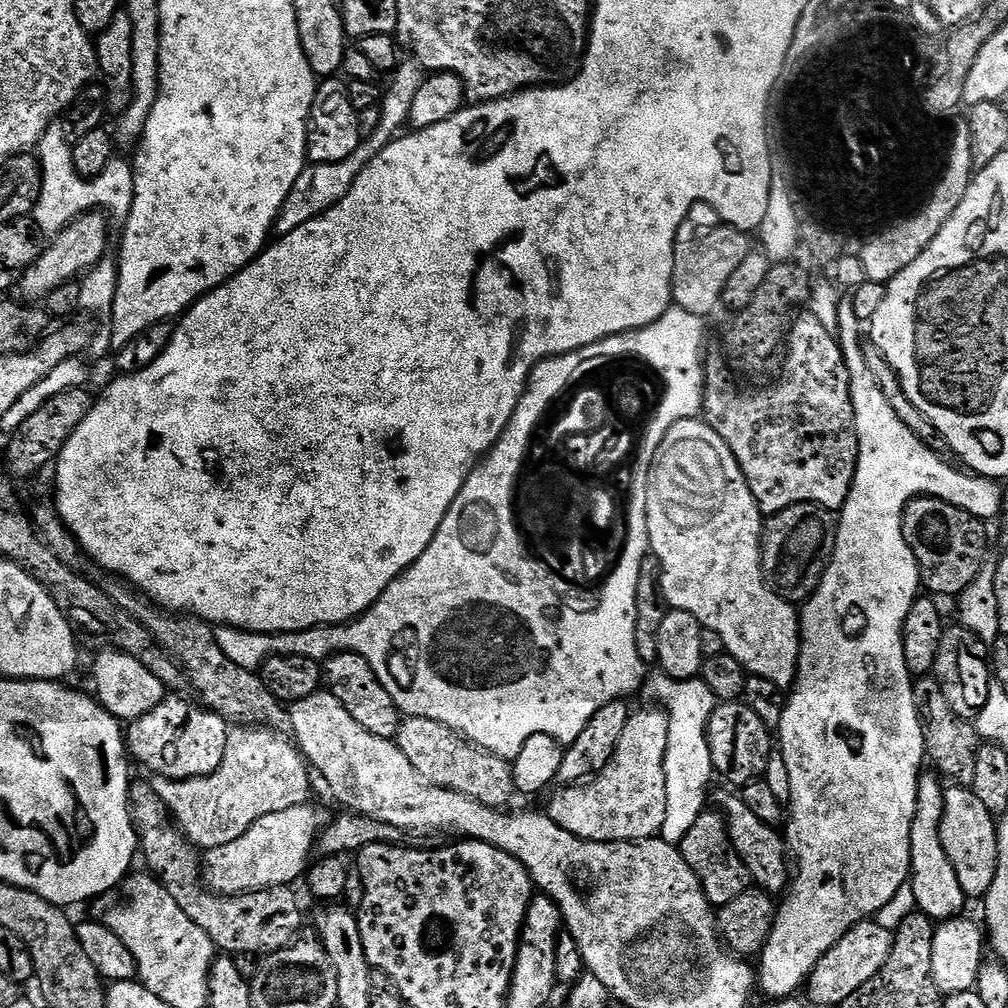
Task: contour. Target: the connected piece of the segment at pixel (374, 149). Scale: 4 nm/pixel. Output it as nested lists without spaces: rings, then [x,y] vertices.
[[[404,62],[397,67],[394,75],[391,77],[391,80],[393,80],[392,85],[388,88],[388,93],[385,96],[383,93],[382,96],[384,113],[380,116],[380,125],[369,136],[367,133],[366,138],[361,139],[358,150],[354,150],[354,154],[350,154],[350,158],[346,158],[342,162],[334,162],[333,164],[309,163],[304,167],[302,174],[298,174],[298,182],[294,182],[294,186],[290,190],[290,194],[286,198],[286,202],[276,219],[274,232],[277,237],[282,237],[294,230],[298,230],[298,226],[306,226],[306,222],[318,218],[323,212],[330,210],[338,202],[342,202],[342,198],[346,198],[346,194],[350,194],[350,186],[354,186],[358,174],[362,174],[365,166],[387,144],[391,144],[393,140],[397,139],[398,133],[401,131],[399,128],[405,127],[408,124],[410,105],[414,103],[414,98],[418,94],[418,86],[422,86],[425,78],[425,69],[415,62],[409,62],[409,64]]]

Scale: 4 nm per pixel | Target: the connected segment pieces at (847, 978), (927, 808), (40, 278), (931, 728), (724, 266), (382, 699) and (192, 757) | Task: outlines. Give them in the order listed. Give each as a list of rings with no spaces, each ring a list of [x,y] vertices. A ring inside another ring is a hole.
[[[875,919],[863,920],[862,923],[852,927],[824,955],[818,962],[818,966],[814,966],[806,985],[806,992],[809,992],[807,995],[810,997],[811,1003],[839,1006],[843,1000],[850,998],[850,994],[854,994],[859,988],[866,986],[866,982],[870,982],[870,978],[874,978],[874,974],[878,974],[878,970],[882,970],[882,966],[886,966],[886,962],[890,958],[893,935],[893,929],[889,925],[878,924]]]
[[[921,773],[915,812],[912,814],[910,883],[917,909],[933,920],[941,922],[961,915],[968,897],[962,890],[954,866],[946,856],[945,847],[941,844],[941,822],[945,812],[944,786],[941,786],[941,779],[935,773],[929,773]]]
[[[100,210],[79,216],[73,224],[67,224],[54,237],[45,247],[38,262],[34,262],[34,266],[24,269],[18,280],[18,288],[20,284],[20,292],[25,296],[25,301],[43,301],[44,297],[49,296],[58,286],[75,281],[81,274],[87,273],[105,259],[107,252],[104,251],[108,248],[108,224],[104,221],[104,216],[105,213]]]
[[[931,675],[921,676],[913,683],[914,702],[924,725],[924,750],[930,764],[941,777],[949,776],[952,782],[960,786],[971,786],[974,782],[974,768],[982,741],[976,733],[976,725],[971,720],[964,720],[946,702],[938,690],[938,685]]]
[[[719,226],[713,232],[705,234],[701,240],[688,240],[677,243],[674,254],[674,274],[672,275],[672,299],[675,307],[690,310],[690,314],[698,314],[705,318],[715,308],[721,307],[722,290],[726,290],[726,282],[734,269],[742,263],[748,252],[753,251],[749,233],[739,228]]]
[[[357,652],[334,654],[329,660],[323,661],[322,684],[334,698],[338,698],[338,702],[342,702],[342,706],[346,706],[350,718],[354,718],[354,722],[358,722],[362,730],[370,730],[370,734],[387,740],[395,737],[402,719],[400,707],[396,705],[394,698],[390,698],[390,694],[386,694],[386,686],[378,682],[378,674],[374,674],[366,658],[362,658]]]
[[[184,694],[165,695],[164,701],[154,706],[154,710],[131,721],[126,728],[127,755],[135,763],[137,760],[145,764],[156,778],[189,780],[209,776],[222,766],[222,754],[226,754],[228,721],[211,708],[191,704],[180,695]]]

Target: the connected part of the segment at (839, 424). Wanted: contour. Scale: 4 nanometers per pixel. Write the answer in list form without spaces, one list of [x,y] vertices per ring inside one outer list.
[[[808,310],[793,319],[787,352],[784,377],[773,388],[757,392],[743,392],[732,381],[733,369],[719,355],[709,355],[703,365],[702,419],[730,446],[765,517],[795,504],[843,508],[858,466],[854,406],[839,339]]]

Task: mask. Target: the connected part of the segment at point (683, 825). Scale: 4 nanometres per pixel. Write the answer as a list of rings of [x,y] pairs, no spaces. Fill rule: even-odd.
[[[656,670],[644,688],[645,701],[659,706],[668,716],[668,741],[666,742],[666,822],[660,827],[659,839],[679,846],[682,838],[698,822],[700,815],[710,804],[708,783],[714,780],[714,769],[708,745],[708,723],[718,703],[715,694],[699,678],[695,680],[671,680]]]

